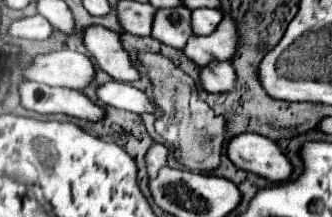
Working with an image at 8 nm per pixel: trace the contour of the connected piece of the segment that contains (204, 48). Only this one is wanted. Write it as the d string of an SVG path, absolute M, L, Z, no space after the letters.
M223 17L217 31L207 37L191 37L183 53L191 57L199 67L207 67L213 61L233 61L239 51L239 27L235 25L235 17Z

